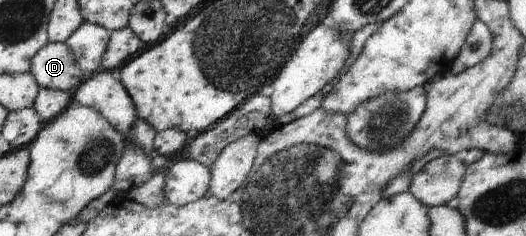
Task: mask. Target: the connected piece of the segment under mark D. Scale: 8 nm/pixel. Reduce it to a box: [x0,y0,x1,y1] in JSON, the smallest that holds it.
[30,41,87,92]

